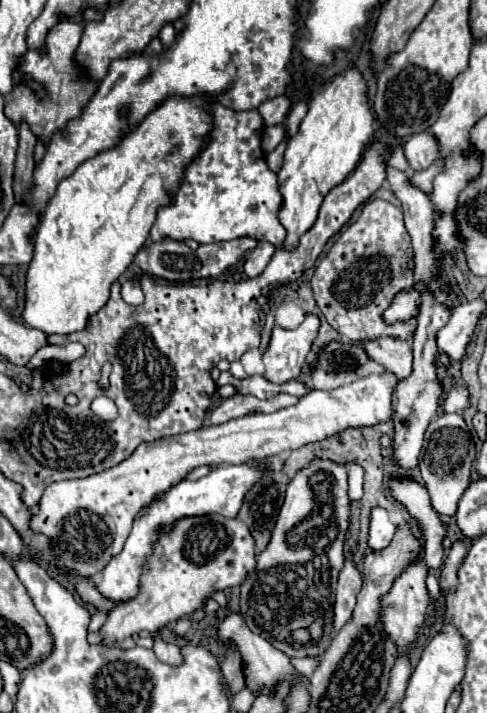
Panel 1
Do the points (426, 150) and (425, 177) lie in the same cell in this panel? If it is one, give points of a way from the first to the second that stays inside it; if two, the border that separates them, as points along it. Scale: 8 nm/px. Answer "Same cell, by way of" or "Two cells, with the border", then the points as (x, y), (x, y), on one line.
Two cells, with the border (411, 172), (415, 172), (416, 170), (427, 169), (427, 167), (431, 166), (432, 162), (435, 162), (436, 158), (439, 158), (441, 155)

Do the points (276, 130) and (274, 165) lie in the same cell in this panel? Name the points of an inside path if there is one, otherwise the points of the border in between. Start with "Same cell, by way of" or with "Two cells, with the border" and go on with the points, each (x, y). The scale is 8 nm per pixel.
Two cells, with the border (265, 155), (272, 153), (277, 148), (277, 145), (279, 145), (279, 143), (282, 143), (284, 141), (284, 138), (287, 137)

